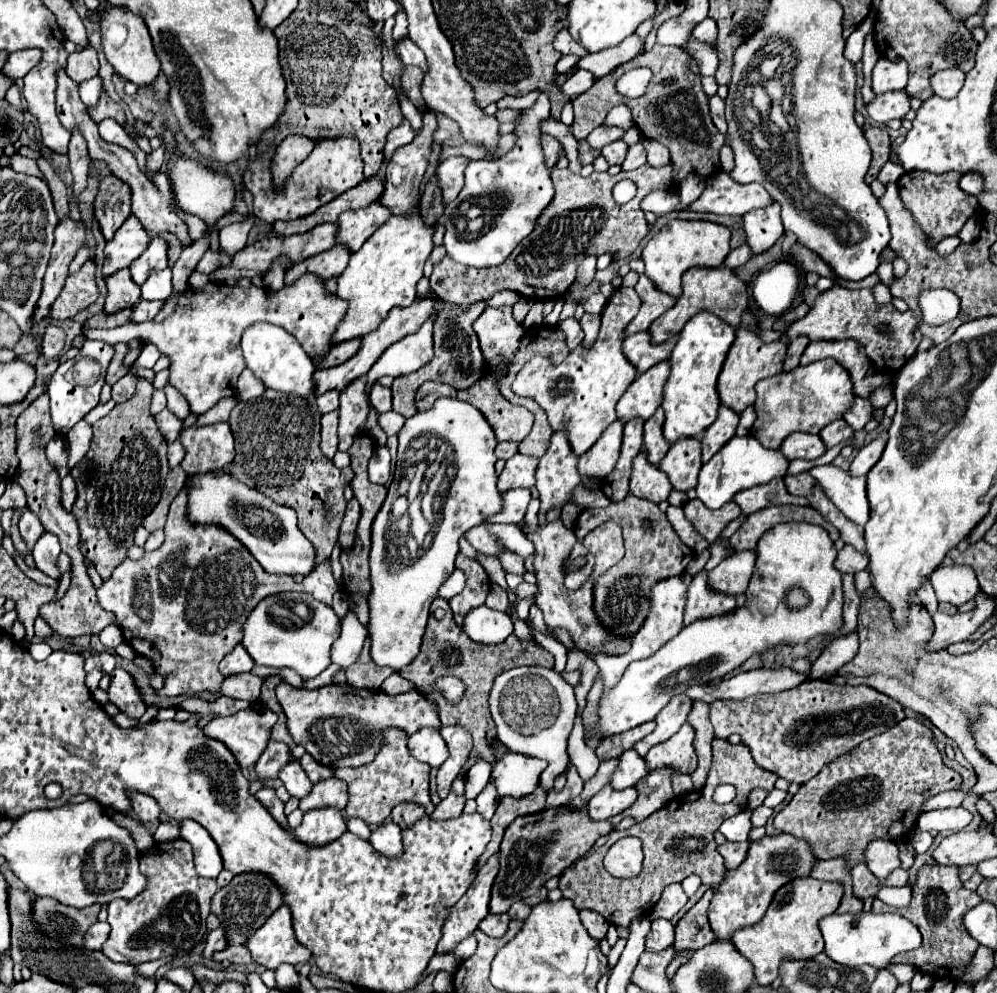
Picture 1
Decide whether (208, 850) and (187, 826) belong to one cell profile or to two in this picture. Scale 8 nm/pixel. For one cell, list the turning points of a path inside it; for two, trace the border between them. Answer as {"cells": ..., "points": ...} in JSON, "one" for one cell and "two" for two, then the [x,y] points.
{"cells":"one","points":[[197,838]]}

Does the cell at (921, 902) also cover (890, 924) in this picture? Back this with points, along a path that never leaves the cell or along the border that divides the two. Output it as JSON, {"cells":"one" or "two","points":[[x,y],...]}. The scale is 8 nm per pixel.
{"cells":"two","points":[[872,912],[901,915],[916,925],[921,933],[922,942],[920,947],[896,955],[894,961]]}

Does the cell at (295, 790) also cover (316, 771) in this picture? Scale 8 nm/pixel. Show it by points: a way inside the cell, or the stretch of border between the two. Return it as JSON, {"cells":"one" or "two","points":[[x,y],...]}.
{"cells":"two","points":[[298,760],[300,762],[300,765],[302,766],[302,769],[310,778],[310,781],[312,781],[312,783],[315,784]]}

